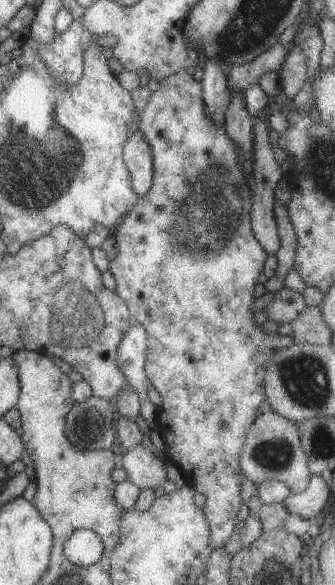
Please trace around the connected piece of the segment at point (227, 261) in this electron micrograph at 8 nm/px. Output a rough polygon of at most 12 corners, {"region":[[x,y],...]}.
{"region":[[181,68],[133,128],[149,192],[109,272],[155,430],[233,536],[267,256],[237,144]]}

